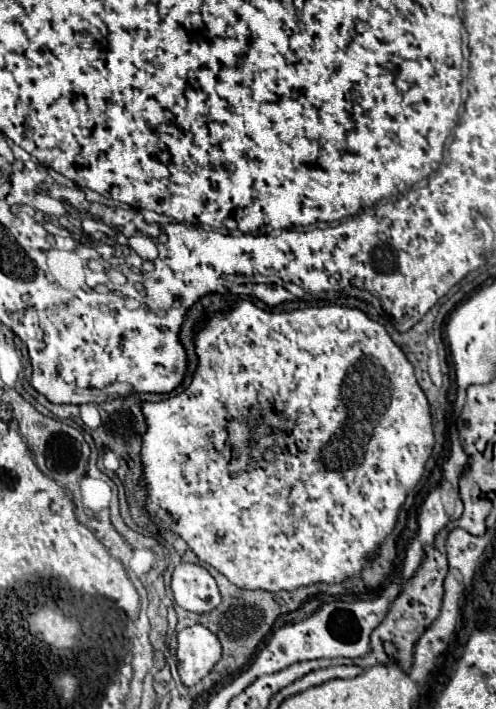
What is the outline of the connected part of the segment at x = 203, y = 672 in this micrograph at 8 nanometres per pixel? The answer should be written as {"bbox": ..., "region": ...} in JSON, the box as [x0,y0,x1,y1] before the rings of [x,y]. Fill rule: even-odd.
{"bbox":[177,626,221,686],"region":[[[189,626],[177,634],[177,670],[185,686],[201,682],[221,658],[217,636],[205,626]]]}

